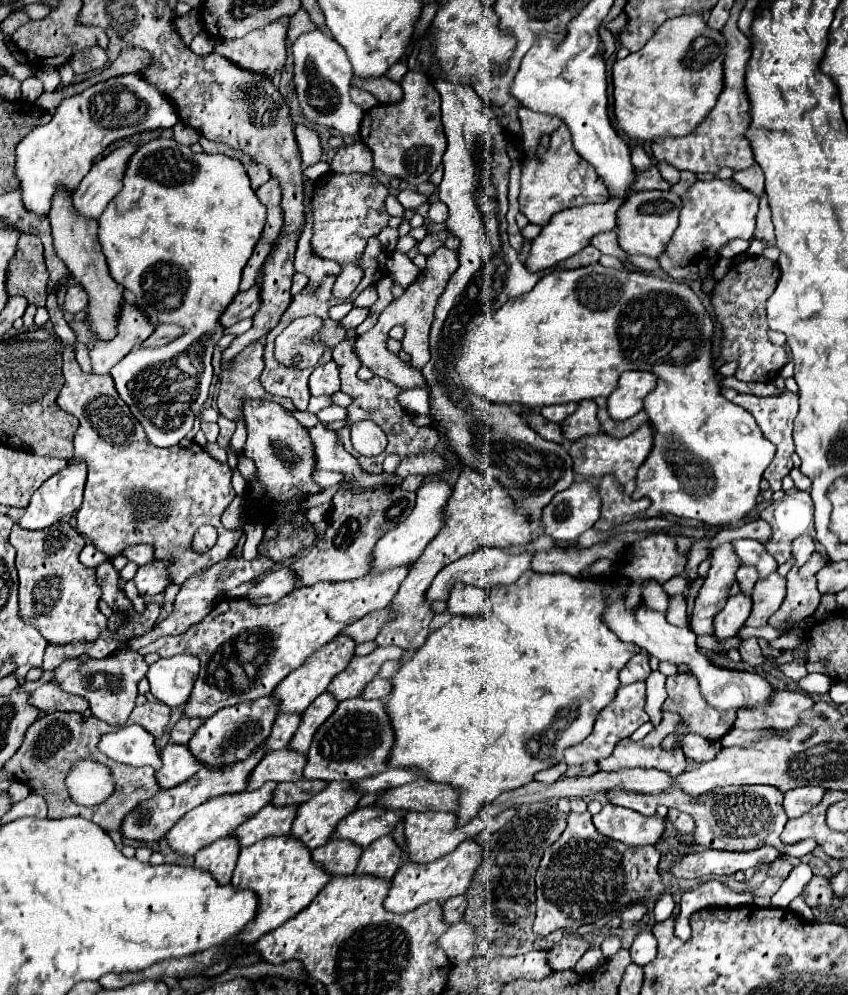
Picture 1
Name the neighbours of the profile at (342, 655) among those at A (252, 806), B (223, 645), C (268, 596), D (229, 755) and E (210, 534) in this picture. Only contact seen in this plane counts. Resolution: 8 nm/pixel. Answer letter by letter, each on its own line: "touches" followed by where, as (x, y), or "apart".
A: apart
B: touches (303, 662)
C: apart
D: touches (278, 702)
E: apart

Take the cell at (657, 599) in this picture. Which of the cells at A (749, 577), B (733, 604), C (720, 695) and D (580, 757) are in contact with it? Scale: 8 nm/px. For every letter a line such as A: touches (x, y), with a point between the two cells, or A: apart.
A: apart
B: apart
C: touches (652, 609)
D: apart

